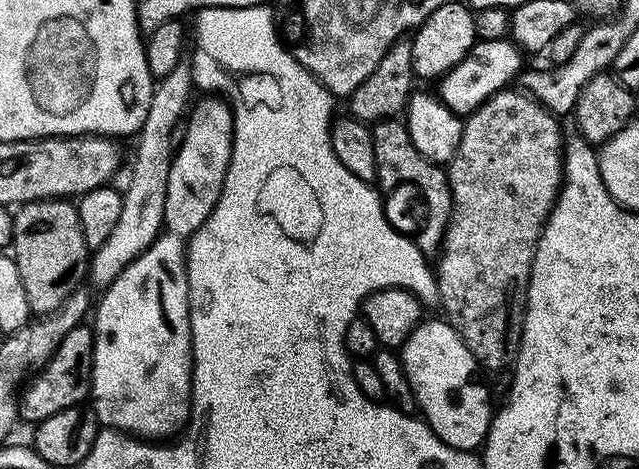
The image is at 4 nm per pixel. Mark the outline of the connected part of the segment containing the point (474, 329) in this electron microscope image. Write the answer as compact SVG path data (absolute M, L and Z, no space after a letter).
M504 89L495 95L491 95L481 104L476 111L466 116L463 125L461 145L457 145L457 153L451 162L446 164L447 180L451 190L451 216L447 222L447 231L443 234L443 246L438 252L439 267L434 268L435 280L439 282L439 307L445 316L446 322L461 337L461 341L473 353L476 364L480 368L488 367L491 373L496 373L510 368L515 362L515 356L519 354L519 342L523 332L523 314L527 308L527 286L531 276L531 266L535 260L535 250L539 244L539 238L547 219L551 216L551 210L555 207L555 198L559 196L559 189L563 185L563 156L565 154L565 134L559 128L560 120L550 111L538 103L533 95L527 94L522 89Z

